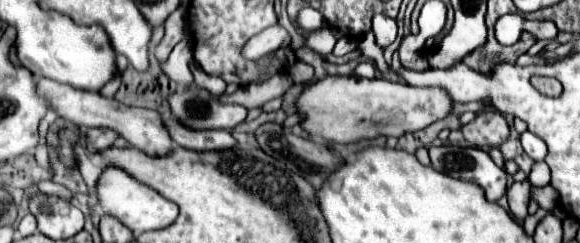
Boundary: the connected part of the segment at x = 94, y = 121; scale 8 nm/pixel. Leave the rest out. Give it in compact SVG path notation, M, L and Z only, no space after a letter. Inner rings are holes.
M48 78L38 80L38 92L42 92L42 96L46 96L52 102L54 112L60 114L64 120L68 120L80 128L110 128L110 130L118 132L118 136L124 138L132 148L138 148L138 150L146 152L148 156L154 156L154 158L168 156L176 148L162 114L156 110L132 108L126 104L120 104L114 98L104 98L98 92L78 90L68 84L48 80Z

